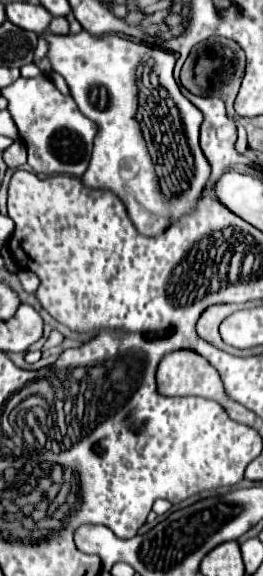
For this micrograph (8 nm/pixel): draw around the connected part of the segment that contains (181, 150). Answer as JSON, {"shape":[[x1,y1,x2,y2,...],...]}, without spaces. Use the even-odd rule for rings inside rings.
{"shape":[[82,30,80,34,66,34,66,36,44,32,42,36,48,42,46,56,52,64,52,70,64,76,64,80,70,88,70,96,78,104,80,112,84,116,88,116,98,128,88,170,80,178,82,184,92,190,114,192,124,202,134,228,138,228,138,232,142,236,152,238,152,236,162,234,166,228,170,228,172,222,180,220,182,216,186,216,194,210,194,206,202,194,202,188,206,186,206,182,210,178,210,164,204,158,200,144,198,144,202,112,198,112,198,108,194,108,194,104,182,96,176,80,172,78,172,70,174,70,174,62,176,62,174,54,170,54,166,50,150,48,146,44,132,42,128,38,120,38,118,34,92,36],[144,56,152,56,156,60,158,78,160,78,160,84,164,86,166,94,154,94,154,104,144,104,144,106,138,104,138,108,136,108,134,72]]}

